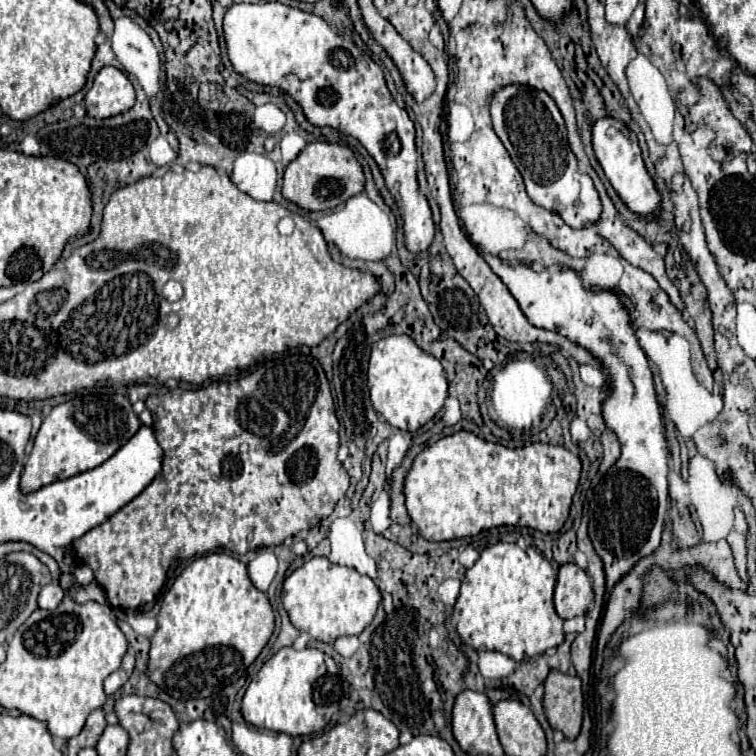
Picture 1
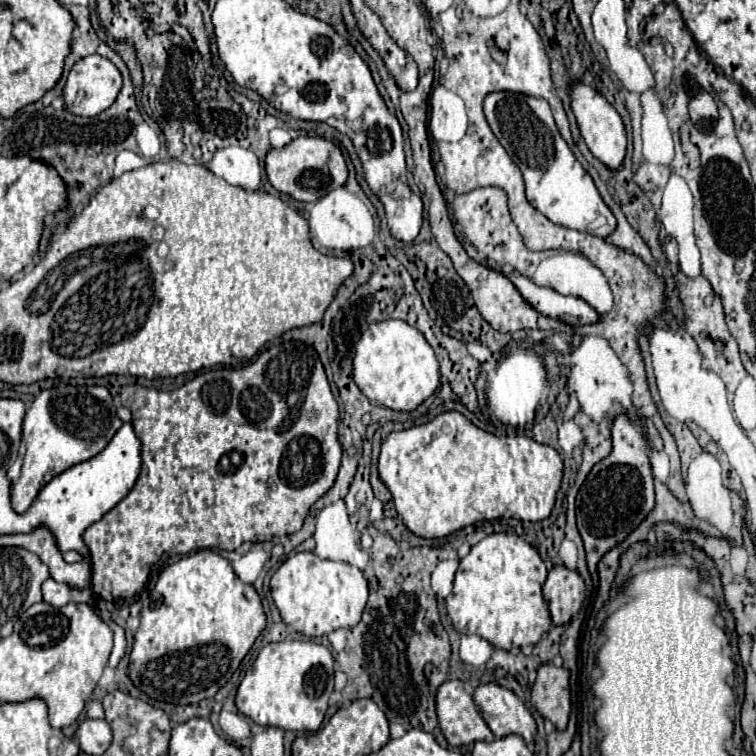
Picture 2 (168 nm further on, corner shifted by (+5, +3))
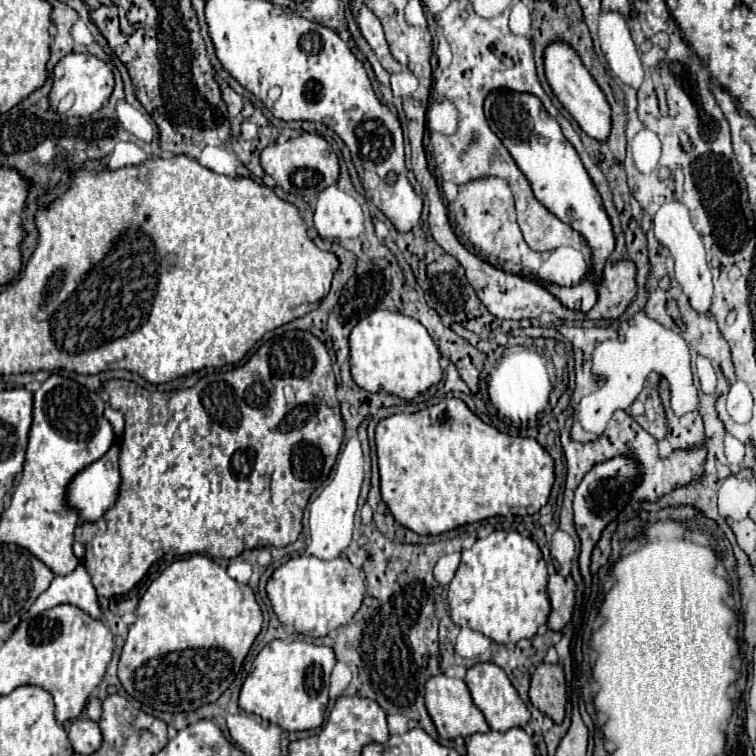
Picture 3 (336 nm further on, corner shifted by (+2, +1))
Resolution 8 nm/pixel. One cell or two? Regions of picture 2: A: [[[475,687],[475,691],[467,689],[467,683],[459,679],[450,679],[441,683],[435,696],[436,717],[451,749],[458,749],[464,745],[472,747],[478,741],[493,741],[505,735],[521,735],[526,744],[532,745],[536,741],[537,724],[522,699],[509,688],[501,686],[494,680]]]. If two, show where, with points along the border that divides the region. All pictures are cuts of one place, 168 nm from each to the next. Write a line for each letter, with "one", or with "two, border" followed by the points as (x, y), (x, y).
A: two, border (470, 691), (469, 694), (476, 709), (492, 734), (496, 737)

